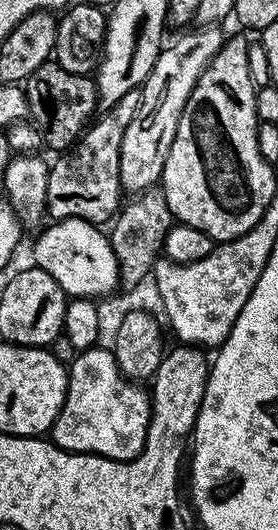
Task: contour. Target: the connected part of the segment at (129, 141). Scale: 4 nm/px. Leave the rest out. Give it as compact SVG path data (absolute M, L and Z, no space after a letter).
M203 26L200 32L191 32L188 36L180 38L176 44L168 43L162 49L153 66L153 70L147 75L146 82L143 83L143 97L141 106L137 114L133 114L133 122L129 122L129 130L125 130L125 139L121 142L121 186L124 193L138 194L147 188L154 188L163 179L165 170L165 158L169 158L169 150L173 146L173 138L177 134L177 126L181 122L181 114L185 110L185 102L197 82L197 78L202 74L212 58L219 52L219 47L223 44L224 33L218 32L218 27Z

